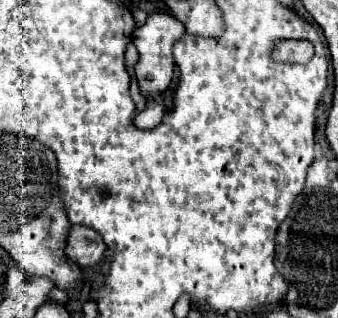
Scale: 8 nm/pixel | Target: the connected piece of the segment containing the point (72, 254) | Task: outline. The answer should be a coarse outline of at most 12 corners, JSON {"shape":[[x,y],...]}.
{"shape":[[69,227],[65,255],[81,267],[103,261],[97,231]]}

